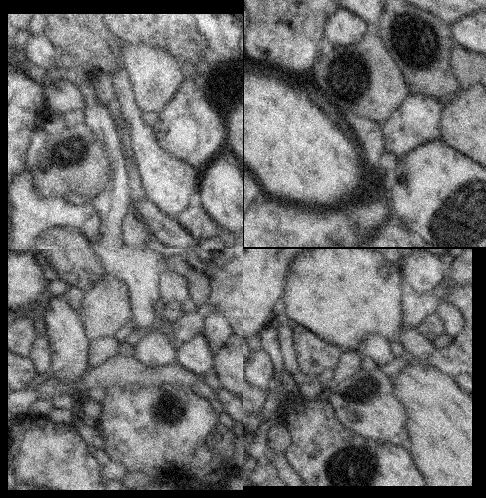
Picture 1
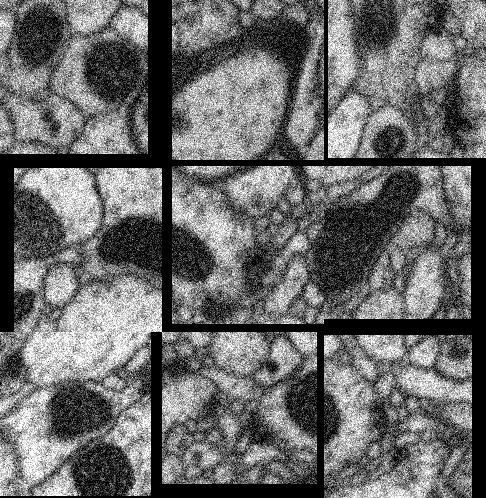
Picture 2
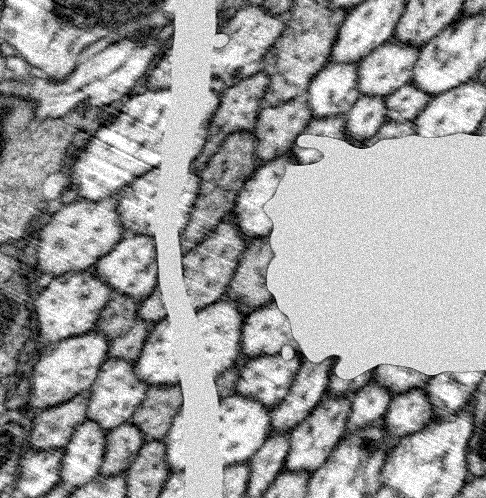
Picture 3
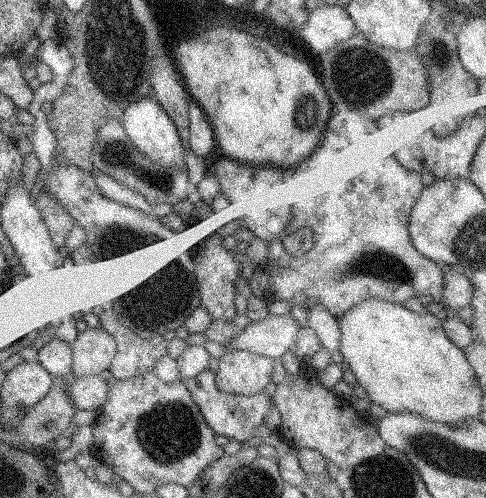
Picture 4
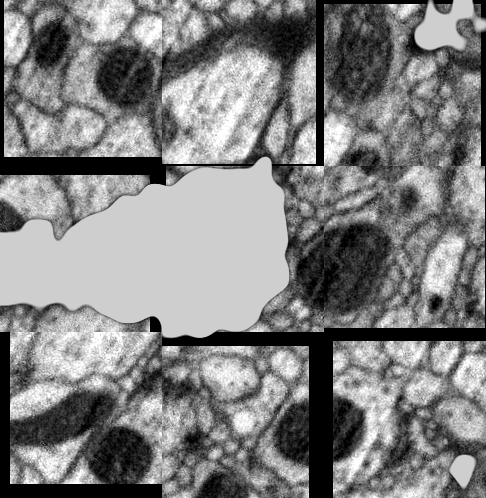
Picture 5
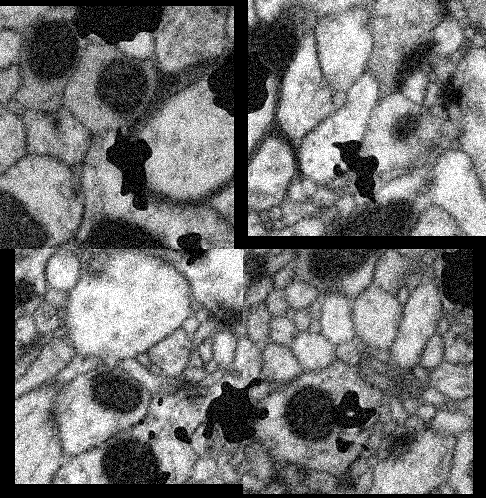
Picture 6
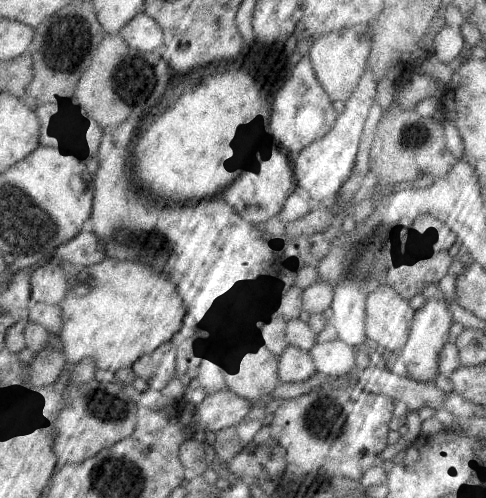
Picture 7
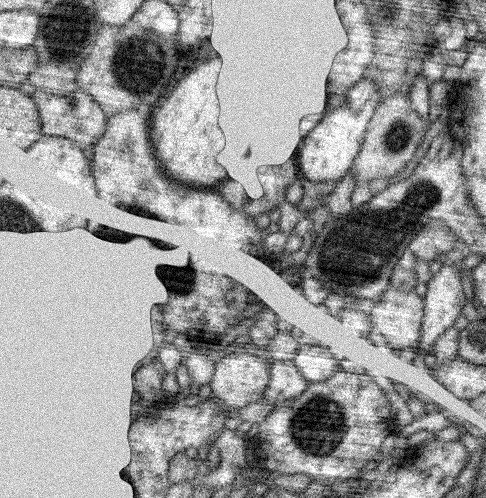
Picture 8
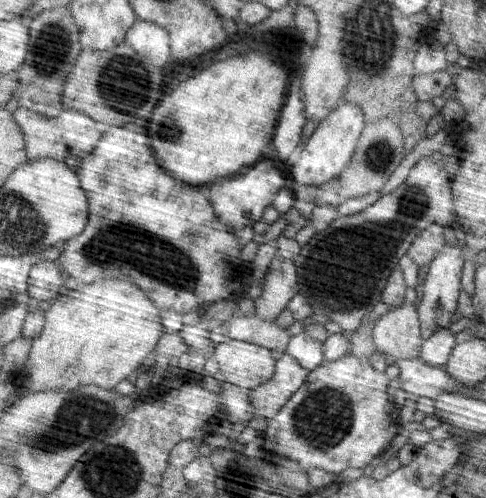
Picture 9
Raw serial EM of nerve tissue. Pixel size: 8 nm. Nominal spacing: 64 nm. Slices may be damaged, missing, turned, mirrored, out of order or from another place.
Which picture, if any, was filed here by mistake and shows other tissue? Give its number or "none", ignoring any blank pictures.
3

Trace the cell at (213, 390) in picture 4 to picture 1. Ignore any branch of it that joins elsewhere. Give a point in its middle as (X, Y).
(194, 355)

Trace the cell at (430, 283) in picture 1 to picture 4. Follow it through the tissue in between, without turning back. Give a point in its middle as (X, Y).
(458, 289)

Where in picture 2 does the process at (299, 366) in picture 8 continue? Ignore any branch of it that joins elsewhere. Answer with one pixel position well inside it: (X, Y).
(306, 337)

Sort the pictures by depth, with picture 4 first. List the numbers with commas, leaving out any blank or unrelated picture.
4, 5, 9, 2, 8, 6, 7, 1

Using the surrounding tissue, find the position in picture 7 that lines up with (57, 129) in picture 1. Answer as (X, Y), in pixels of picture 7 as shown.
(436, 116)

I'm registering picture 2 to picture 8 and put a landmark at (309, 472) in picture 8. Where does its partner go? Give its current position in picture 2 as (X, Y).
(307, 448)

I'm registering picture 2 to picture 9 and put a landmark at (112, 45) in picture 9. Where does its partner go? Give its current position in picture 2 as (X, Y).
(97, 33)

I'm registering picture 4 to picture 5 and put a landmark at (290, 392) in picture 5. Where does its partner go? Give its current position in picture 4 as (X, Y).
(185, 390)

